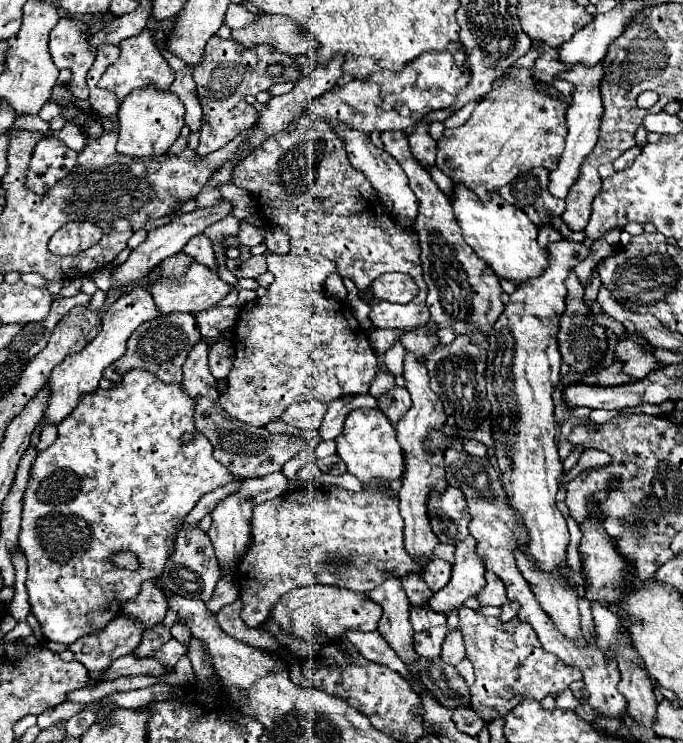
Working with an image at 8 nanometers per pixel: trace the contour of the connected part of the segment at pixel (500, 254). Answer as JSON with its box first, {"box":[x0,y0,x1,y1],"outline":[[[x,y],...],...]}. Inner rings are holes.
{"box":[452,186,548,286],"outline":[[[454,186],[452,206],[466,242],[476,250],[476,254],[490,266],[490,270],[498,278],[510,280],[520,286],[546,270],[548,250],[540,248],[536,242],[536,224],[532,224],[522,210],[508,204],[498,192],[490,193],[490,202],[482,202],[478,194],[468,190],[466,186]]]}

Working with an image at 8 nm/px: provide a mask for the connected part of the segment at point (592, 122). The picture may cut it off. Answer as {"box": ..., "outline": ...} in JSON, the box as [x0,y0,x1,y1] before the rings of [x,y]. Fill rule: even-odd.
{"box":[550,62,602,198],"outline":[[[602,62],[598,66],[574,66],[570,72],[562,74],[564,80],[572,82],[576,86],[576,92],[572,94],[568,112],[566,112],[566,122],[568,122],[568,136],[566,136],[566,148],[564,154],[560,156],[558,170],[550,172],[550,192],[556,198],[566,198],[570,186],[578,180],[580,174],[580,164],[584,156],[588,156],[598,140],[598,130],[602,122],[602,98],[600,98],[600,80],[602,80]]]}

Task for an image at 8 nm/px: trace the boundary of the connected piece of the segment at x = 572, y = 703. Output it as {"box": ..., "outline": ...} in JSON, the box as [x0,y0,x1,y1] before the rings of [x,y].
{"box":[556,688,580,710],"outline":[[[570,688],[562,690],[562,692],[558,694],[558,698],[556,698],[556,706],[558,706],[558,708],[564,708],[564,710],[574,710],[578,704],[580,704],[580,702],[574,698],[574,694],[572,694]]]}

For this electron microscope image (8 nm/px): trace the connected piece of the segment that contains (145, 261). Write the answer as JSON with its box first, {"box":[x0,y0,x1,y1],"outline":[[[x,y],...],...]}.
{"box":[112,200,232,288],"outline":[[[224,200],[224,202],[220,202],[218,206],[212,206],[212,208],[208,208],[208,210],[194,210],[194,212],[190,212],[190,214],[176,216],[176,218],[170,220],[168,224],[164,224],[164,226],[160,226],[160,228],[156,228],[156,230],[150,230],[148,236],[146,236],[146,240],[144,240],[138,248],[132,250],[132,254],[128,256],[128,260],[126,260],[118,270],[114,270],[112,288],[124,288],[124,286],[132,284],[136,278],[146,276],[146,274],[148,274],[154,266],[158,266],[162,260],[170,258],[172,254],[182,252],[182,248],[186,246],[186,242],[188,242],[190,238],[194,238],[196,234],[202,234],[206,226],[222,220],[222,218],[228,216],[230,212],[232,212],[232,204],[230,204],[228,200]]]}

